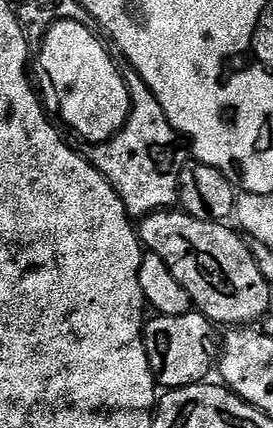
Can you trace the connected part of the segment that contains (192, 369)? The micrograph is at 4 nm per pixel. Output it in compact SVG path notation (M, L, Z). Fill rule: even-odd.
M197 309L182 315L155 314L150 318L142 328L142 344L148 353L155 384L162 389L173 389L203 382L209 376L206 374L210 371L210 358L216 355L215 324Z

